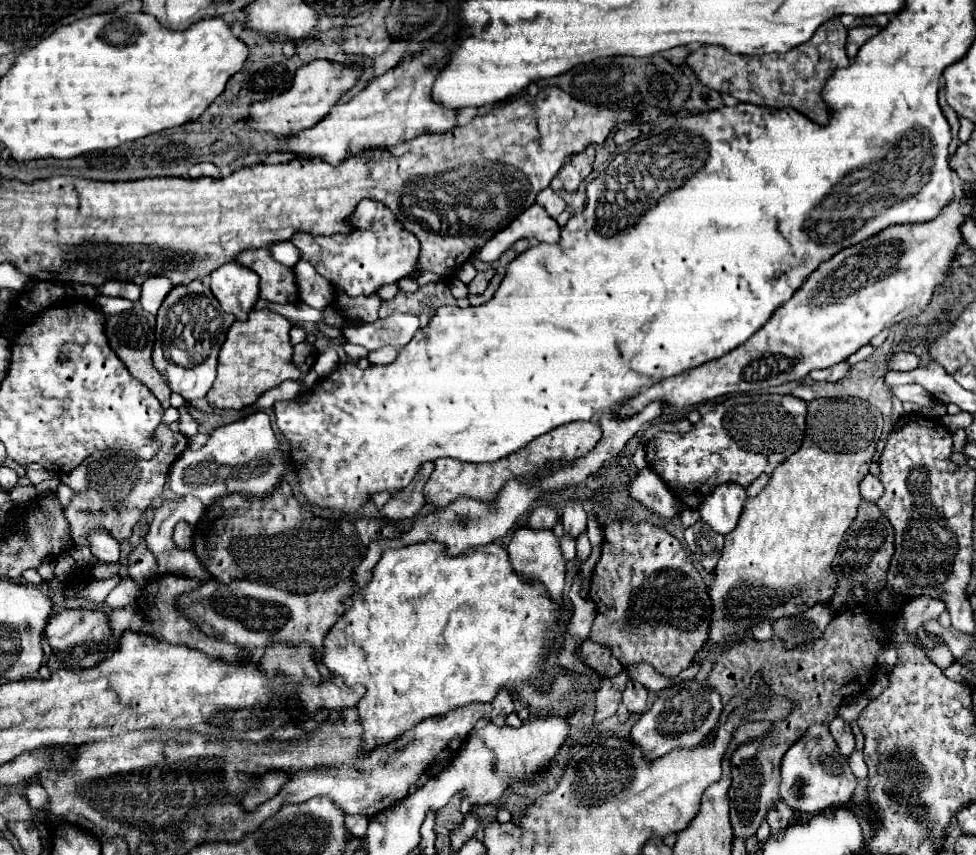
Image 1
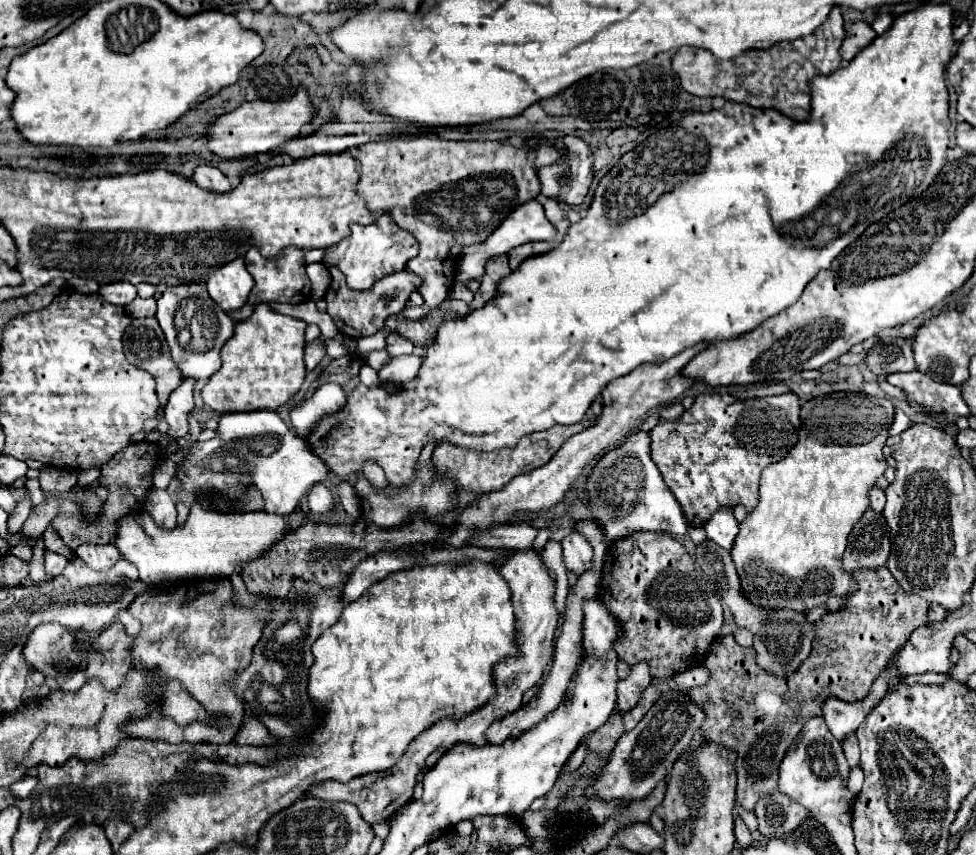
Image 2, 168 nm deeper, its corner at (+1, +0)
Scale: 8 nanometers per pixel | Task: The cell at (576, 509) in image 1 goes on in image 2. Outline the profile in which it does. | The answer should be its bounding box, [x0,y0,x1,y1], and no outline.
[562,530,594,576]

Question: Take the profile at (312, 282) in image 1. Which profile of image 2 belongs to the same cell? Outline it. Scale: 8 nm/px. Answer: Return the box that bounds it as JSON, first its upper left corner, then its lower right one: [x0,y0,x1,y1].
[308,264,330,300]

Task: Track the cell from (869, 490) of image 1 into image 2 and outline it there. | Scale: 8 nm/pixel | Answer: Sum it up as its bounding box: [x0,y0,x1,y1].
[870,488,886,512]

